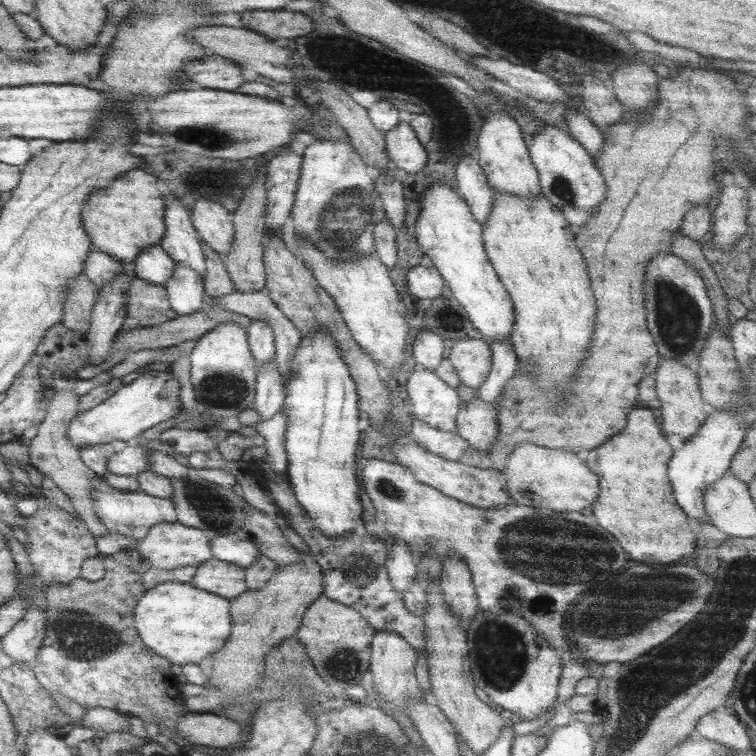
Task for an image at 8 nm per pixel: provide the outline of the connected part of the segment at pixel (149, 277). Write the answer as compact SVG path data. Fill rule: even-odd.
M161 246L145 248L131 262L131 270L135 272L135 278L157 286L167 284L167 280L173 276L173 268L175 268L175 260Z

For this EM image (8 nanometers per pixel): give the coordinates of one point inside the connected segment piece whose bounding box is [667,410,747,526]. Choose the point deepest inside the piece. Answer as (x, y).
(700, 462)

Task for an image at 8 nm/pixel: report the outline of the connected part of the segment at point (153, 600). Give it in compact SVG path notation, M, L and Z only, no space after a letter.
M165 582L147 590L143 598L139 598L133 608L133 626L143 646L171 664L181 666L181 680L185 684L203 686L207 676L199 670L199 662L225 646L231 634L229 606L227 598L207 594L189 584Z

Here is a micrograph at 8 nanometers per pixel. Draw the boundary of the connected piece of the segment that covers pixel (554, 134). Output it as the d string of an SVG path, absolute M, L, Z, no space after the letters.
M543 126L533 138L527 140L527 144L531 162L535 164L539 174L541 198L547 198L553 206L557 206L571 226L571 232L577 234L577 230L591 218L597 204L603 200L603 174L597 170L591 154L587 154L587 150L579 142L575 142L575 138L571 138L563 128Z

